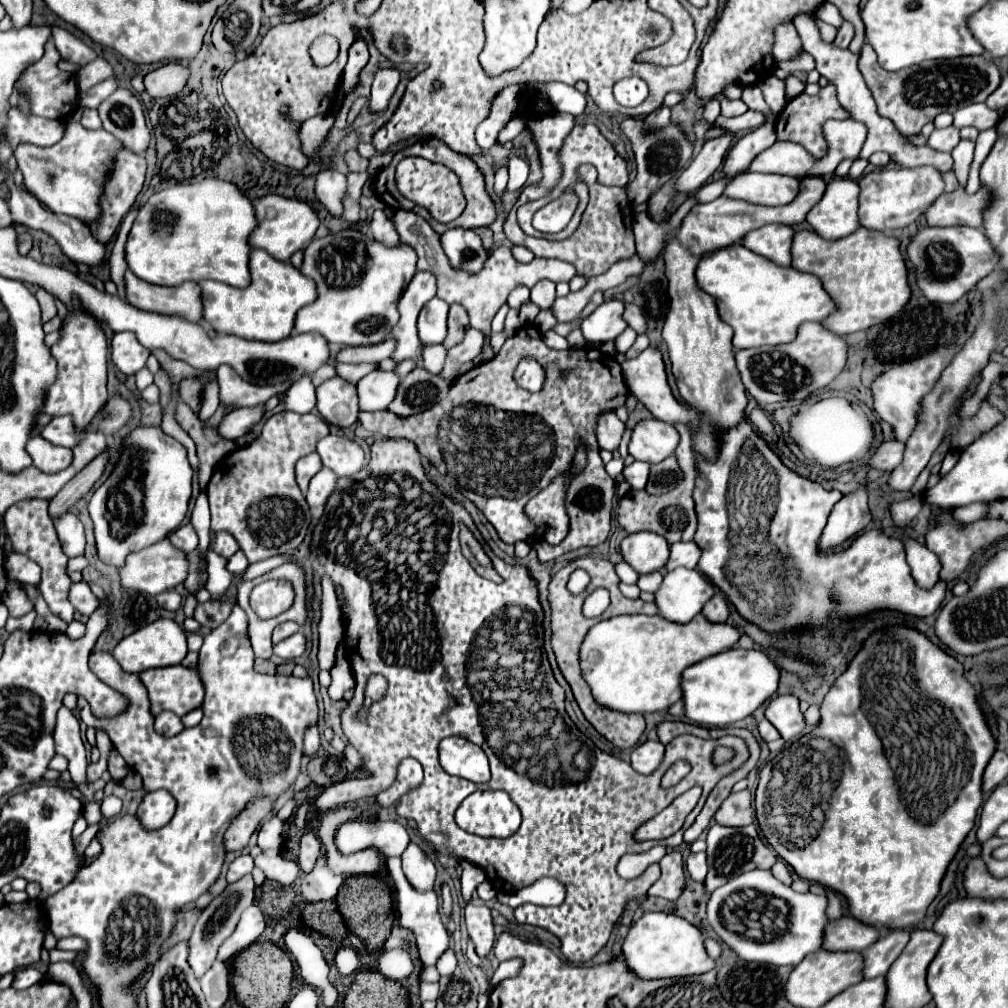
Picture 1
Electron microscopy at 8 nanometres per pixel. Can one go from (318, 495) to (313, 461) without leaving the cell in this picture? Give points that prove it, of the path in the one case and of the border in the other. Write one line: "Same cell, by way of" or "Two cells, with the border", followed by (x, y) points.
Two cells, with the border (304, 495), (308, 492), (312, 477), (323, 466)

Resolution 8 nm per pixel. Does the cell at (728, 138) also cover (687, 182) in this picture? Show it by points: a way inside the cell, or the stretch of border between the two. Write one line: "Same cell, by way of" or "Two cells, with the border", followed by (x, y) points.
Same cell, by way of (707, 161)

